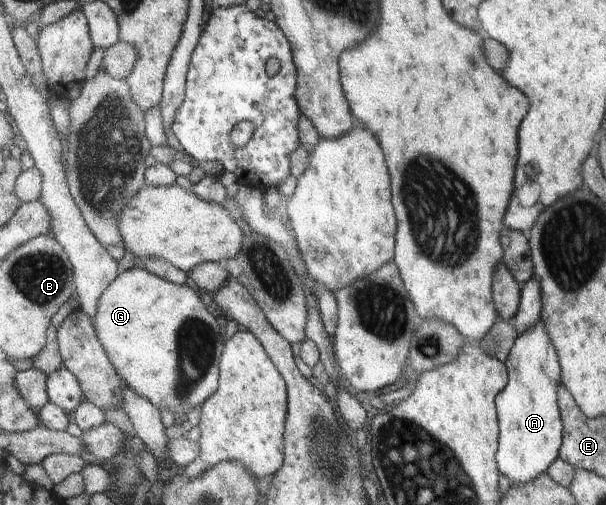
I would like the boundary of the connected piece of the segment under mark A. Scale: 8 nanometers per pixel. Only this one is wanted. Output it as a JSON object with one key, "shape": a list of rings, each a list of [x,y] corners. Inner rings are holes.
{"shape":[[[531,277],[518,288],[519,309],[513,317],[517,335],[504,361],[507,383],[494,399],[498,423],[495,465],[509,483],[523,485],[545,473],[551,462],[558,457],[563,433],[557,407],[560,369],[555,349],[540,319],[539,285],[535,277]]]}

